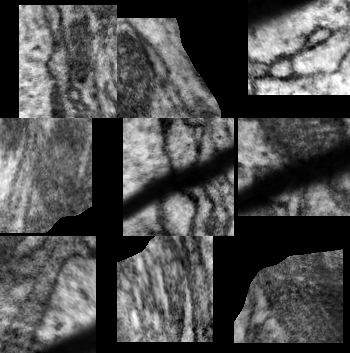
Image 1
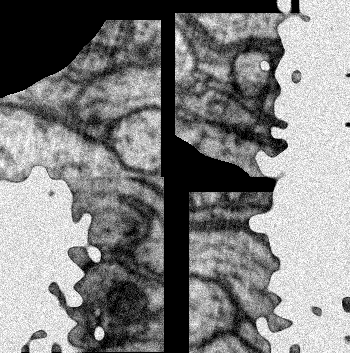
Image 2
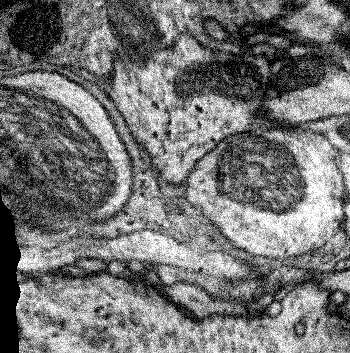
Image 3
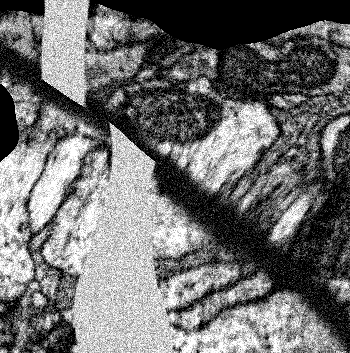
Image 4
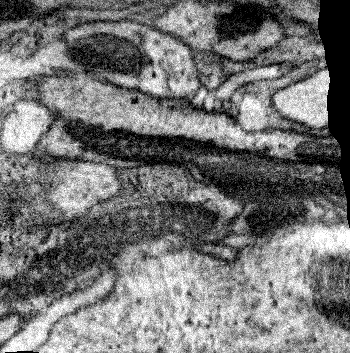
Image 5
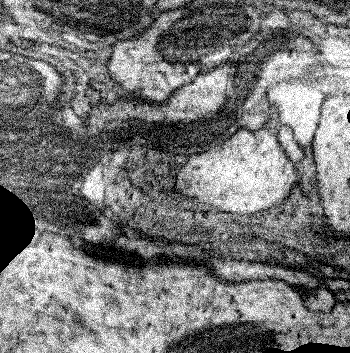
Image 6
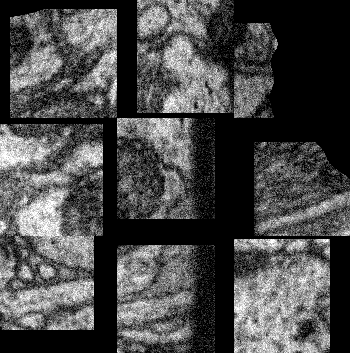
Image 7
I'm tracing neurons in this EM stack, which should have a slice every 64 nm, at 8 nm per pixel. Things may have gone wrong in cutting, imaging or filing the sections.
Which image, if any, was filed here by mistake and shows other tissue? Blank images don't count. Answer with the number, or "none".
2

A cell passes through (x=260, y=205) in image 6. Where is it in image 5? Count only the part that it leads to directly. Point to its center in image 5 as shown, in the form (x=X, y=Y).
(x=77, y=187)

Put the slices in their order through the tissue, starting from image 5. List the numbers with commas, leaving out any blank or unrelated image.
5, 6, 4, 1, 3, 7

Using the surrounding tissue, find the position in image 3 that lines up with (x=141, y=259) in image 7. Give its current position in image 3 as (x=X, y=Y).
(x=240, y=216)

